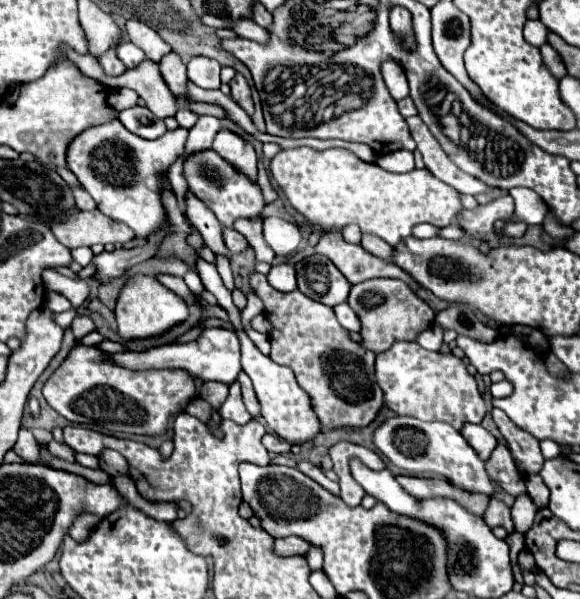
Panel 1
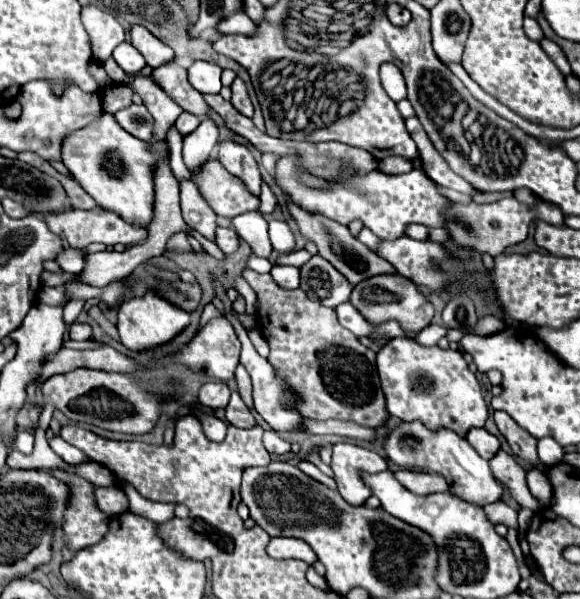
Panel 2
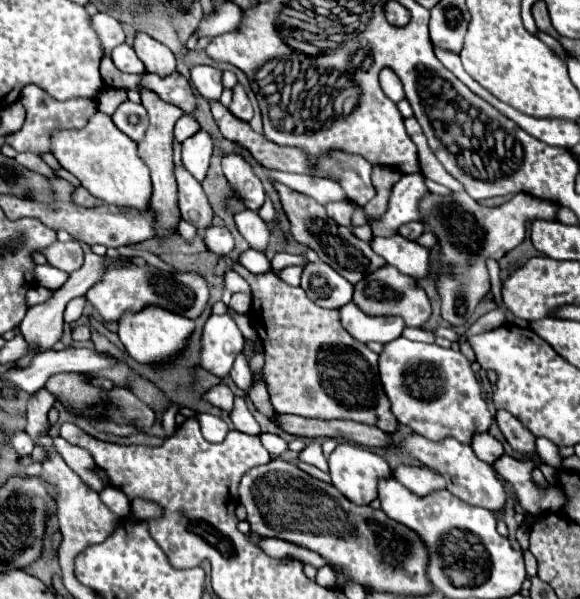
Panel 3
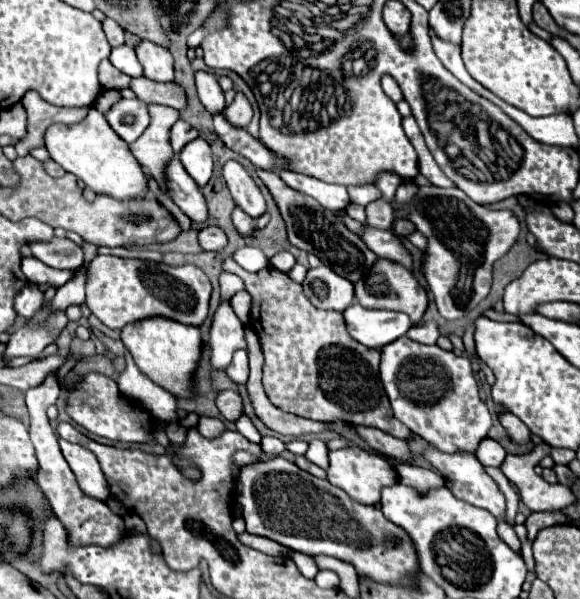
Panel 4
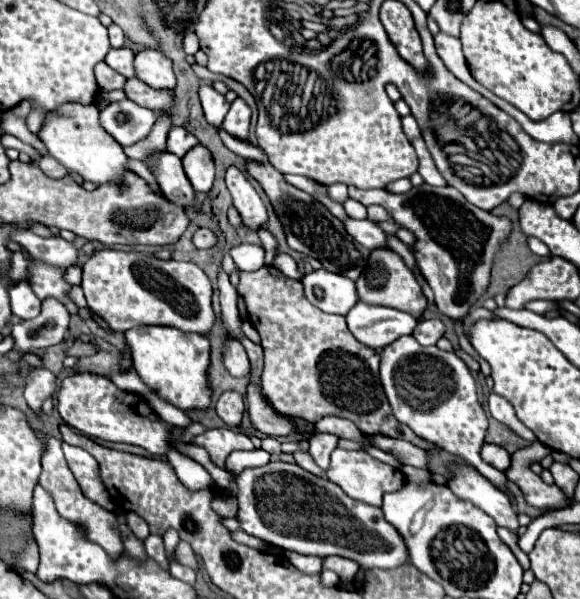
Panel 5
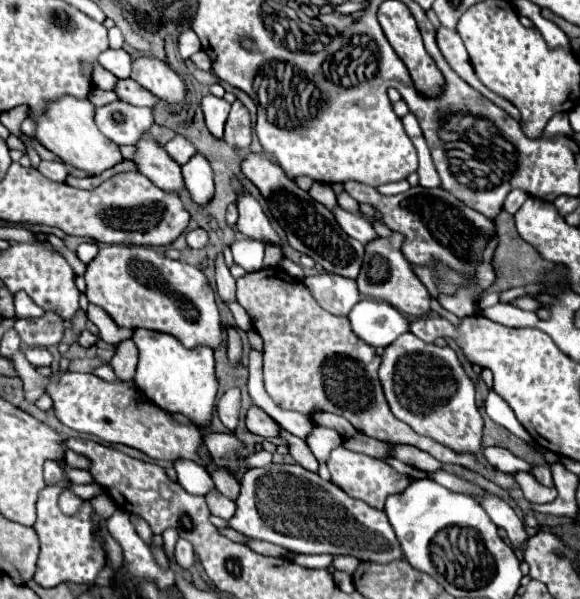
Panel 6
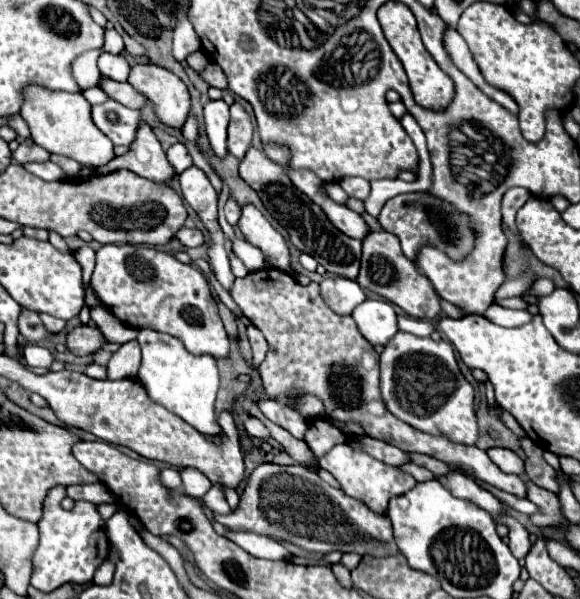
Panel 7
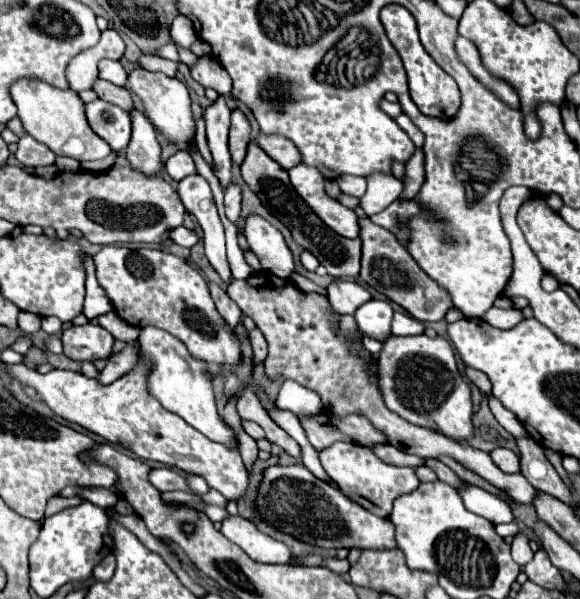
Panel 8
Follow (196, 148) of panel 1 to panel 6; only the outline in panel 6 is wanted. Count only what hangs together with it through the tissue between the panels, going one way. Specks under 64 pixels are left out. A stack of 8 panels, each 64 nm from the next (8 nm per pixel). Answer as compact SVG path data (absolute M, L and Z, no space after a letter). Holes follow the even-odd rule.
M194 154L192 160L182 166L182 180L194 204L206 206L214 198L214 174L204 156Z

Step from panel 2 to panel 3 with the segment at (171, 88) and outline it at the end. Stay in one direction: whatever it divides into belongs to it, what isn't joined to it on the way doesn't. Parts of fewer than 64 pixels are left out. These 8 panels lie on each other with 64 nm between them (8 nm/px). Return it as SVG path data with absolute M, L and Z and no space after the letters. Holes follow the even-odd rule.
M176 72L168 78L158 78L156 74L144 74L138 84L138 90L142 88L148 88L156 96L160 96L164 102L178 106L186 114L190 114L196 108L196 96L192 94L188 80Z

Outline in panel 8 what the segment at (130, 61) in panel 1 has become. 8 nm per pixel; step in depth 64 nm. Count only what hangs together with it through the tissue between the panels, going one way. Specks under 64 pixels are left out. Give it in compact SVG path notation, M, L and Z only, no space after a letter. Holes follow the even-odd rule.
M100 60L98 78L108 80L116 86L124 86L126 84L126 70L122 68L122 64L118 60Z

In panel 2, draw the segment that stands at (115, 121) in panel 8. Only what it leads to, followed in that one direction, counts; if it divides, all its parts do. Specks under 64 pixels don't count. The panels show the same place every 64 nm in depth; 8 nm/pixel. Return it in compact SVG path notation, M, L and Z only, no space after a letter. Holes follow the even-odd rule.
M130 104L122 110L118 110L116 114L116 122L132 136L136 136L138 140L144 140L148 142L150 140L150 130L152 130L152 116L150 112L144 108L144 106L136 106L136 104Z

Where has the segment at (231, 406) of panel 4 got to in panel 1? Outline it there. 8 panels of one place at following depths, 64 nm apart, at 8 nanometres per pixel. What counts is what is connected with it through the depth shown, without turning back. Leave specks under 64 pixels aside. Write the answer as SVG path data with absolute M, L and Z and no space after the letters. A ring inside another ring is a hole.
M204 382L200 390L200 398L204 398L214 410L218 410L222 402L228 398L228 386L220 382Z

